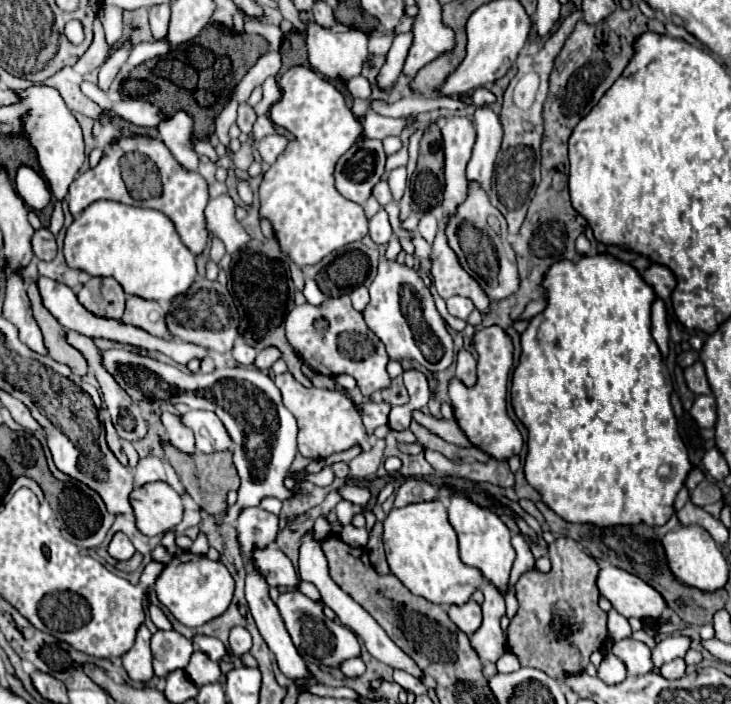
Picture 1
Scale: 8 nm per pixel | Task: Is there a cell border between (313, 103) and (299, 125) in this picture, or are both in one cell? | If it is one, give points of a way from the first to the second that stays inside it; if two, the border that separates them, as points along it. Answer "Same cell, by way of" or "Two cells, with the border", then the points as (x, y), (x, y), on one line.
Same cell, by way of (312, 119)

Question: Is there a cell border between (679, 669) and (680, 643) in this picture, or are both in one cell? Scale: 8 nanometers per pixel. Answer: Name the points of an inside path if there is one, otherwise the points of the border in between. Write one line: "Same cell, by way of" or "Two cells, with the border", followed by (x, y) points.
Two cells, with the border (657, 670), (660, 667), (662, 667), (664, 663), (669, 663), (670, 661), (673, 661), (677, 658), (684, 658)

